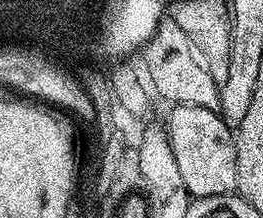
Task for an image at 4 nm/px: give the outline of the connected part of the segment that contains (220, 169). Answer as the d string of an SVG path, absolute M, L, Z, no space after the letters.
M173 105L170 108L169 122L163 125L169 134L171 152L175 155L175 163L179 167L184 185L187 186L190 198L210 197L231 193L237 187L237 143L234 130L222 119L220 112L207 107L191 107L190 105Z

